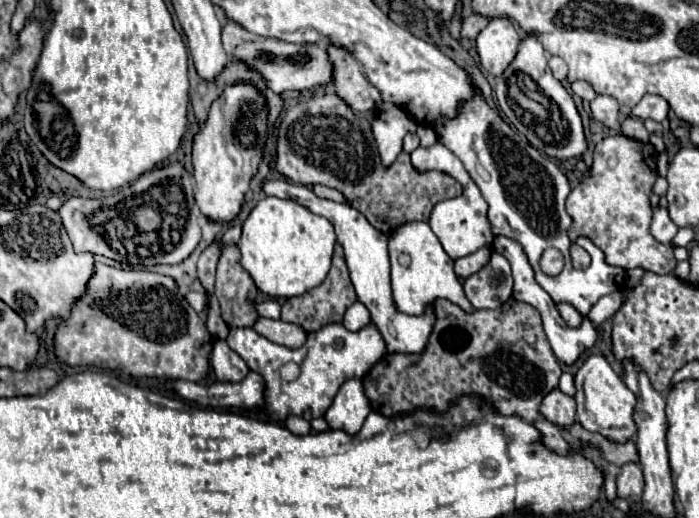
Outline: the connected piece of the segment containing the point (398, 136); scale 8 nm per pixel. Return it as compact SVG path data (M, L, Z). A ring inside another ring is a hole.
M383 103L375 117L373 117L373 135L377 141L377 149L381 155L381 161L385 165L393 163L397 155L401 153L403 137L417 129L415 119L409 119L405 111L401 111L393 103Z

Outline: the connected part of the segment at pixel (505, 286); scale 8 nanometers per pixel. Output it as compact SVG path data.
M493 251L491 261L479 273L465 279L463 289L475 309L501 307L507 299L511 299L511 291L513 291L509 261Z

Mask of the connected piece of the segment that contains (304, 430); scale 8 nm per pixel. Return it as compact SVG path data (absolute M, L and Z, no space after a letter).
M293 415L285 421L285 427L287 427L293 435L309 435L309 433L311 433L309 421L305 421L305 419L301 419L301 417L293 417Z

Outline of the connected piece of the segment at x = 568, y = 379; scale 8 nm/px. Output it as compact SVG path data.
M563 373L563 375L561 375L559 389L561 389L565 395L575 397L575 381L573 381L573 375L571 375L571 373Z

